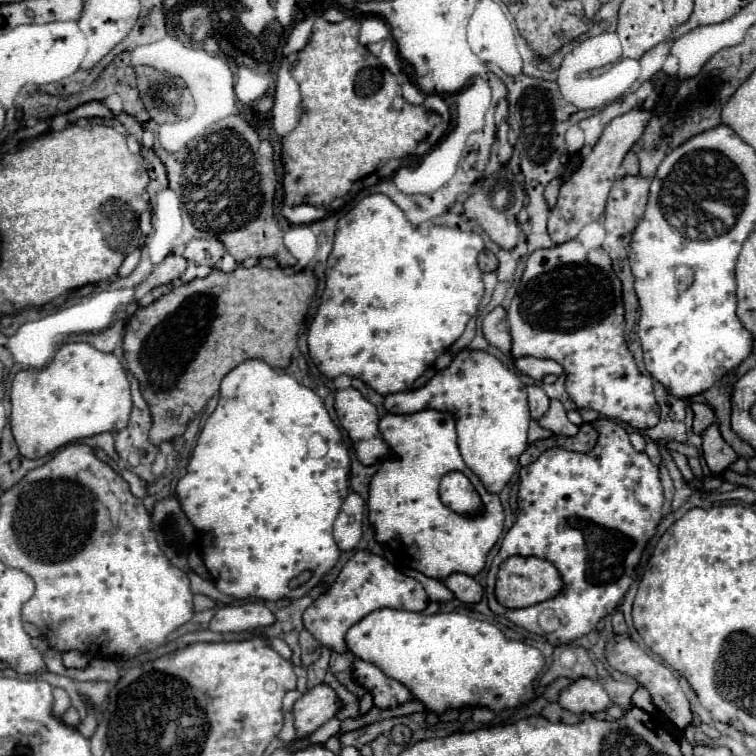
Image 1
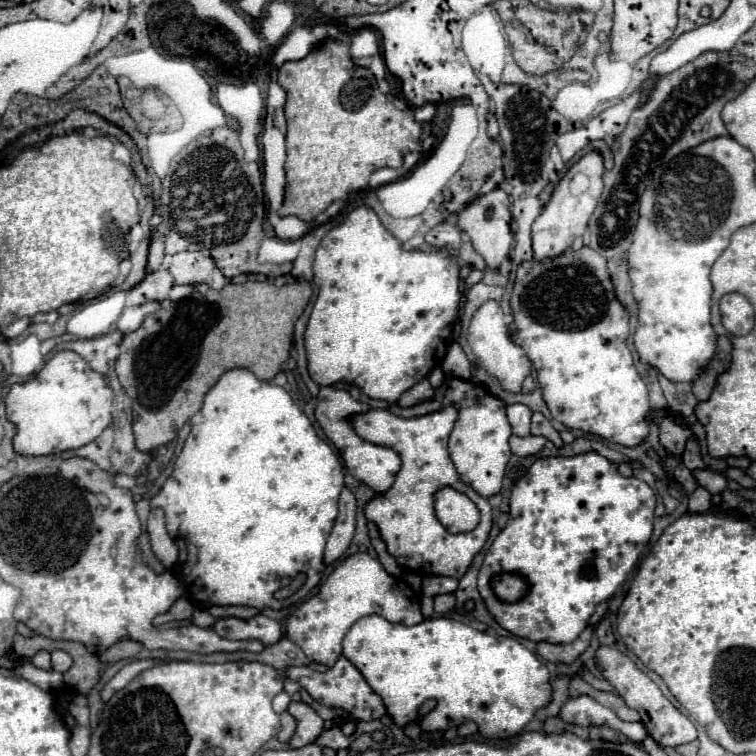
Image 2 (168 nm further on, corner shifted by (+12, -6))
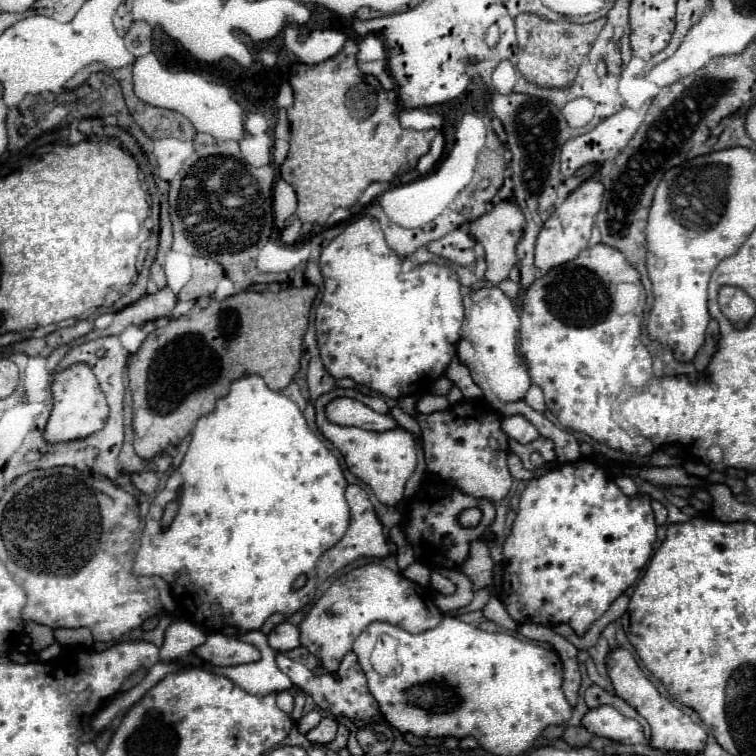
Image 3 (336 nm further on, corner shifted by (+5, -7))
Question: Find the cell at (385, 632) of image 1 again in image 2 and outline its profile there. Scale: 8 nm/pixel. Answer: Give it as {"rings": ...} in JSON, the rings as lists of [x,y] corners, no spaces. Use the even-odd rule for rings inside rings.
{"rings":[[[368,615],[358,619],[350,627],[342,641],[342,649],[344,657],[360,669],[368,685],[384,699],[388,713],[400,727],[416,721],[420,705],[428,699],[434,699],[434,709],[420,719],[420,727],[424,731],[440,731],[458,727],[464,721],[476,721],[484,740],[502,740],[502,737],[520,734],[526,723],[534,717],[534,711],[548,705],[552,699],[548,669],[514,637],[492,637],[488,633],[472,629],[470,625],[446,617],[424,619],[422,623],[412,627],[396,625],[394,631],[394,623],[386,621],[380,615]]]}

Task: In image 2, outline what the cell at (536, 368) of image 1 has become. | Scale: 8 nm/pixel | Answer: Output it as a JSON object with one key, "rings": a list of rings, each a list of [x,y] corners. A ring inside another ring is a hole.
{"rings":[[[486,301],[472,317],[470,327],[468,327],[468,345],[474,351],[474,355],[482,361],[482,365],[486,367],[486,371],[490,375],[494,375],[500,385],[512,393],[518,393],[522,389],[524,379],[532,373],[532,363],[526,357],[524,349],[518,347],[516,343],[512,343],[512,339],[508,337],[508,323],[506,323],[506,315],[502,313],[500,305],[496,301]]]}

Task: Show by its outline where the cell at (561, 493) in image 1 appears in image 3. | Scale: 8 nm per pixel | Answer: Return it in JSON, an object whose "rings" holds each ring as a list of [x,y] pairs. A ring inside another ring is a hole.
{"rings":[[[579,460],[579,462],[569,462],[569,464],[561,464],[553,470],[549,470],[547,474],[531,480],[527,484],[527,488],[523,490],[521,494],[521,500],[519,500],[519,512],[517,512],[517,518],[513,522],[513,528],[511,528],[511,534],[509,538],[505,540],[503,544],[503,604],[507,608],[507,612],[511,614],[511,618],[515,622],[535,622],[535,624],[543,624],[543,626],[551,626],[551,622],[559,624],[559,622],[567,622],[579,636],[587,632],[587,628],[599,620],[607,608],[611,606],[611,602],[615,598],[619,598],[639,576],[641,568],[645,566],[645,562],[649,560],[651,552],[653,552],[653,544],[655,544],[655,518],[653,518],[653,510],[651,510],[651,498],[649,496],[643,496],[639,494],[637,498],[627,498],[619,486],[609,480],[607,472],[601,470],[595,462],[589,462],[589,460]]]}

